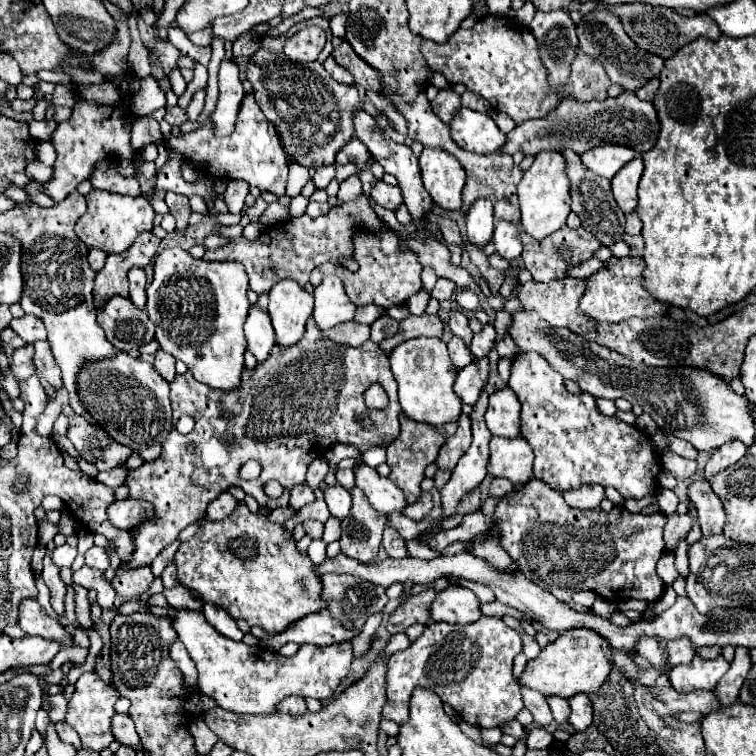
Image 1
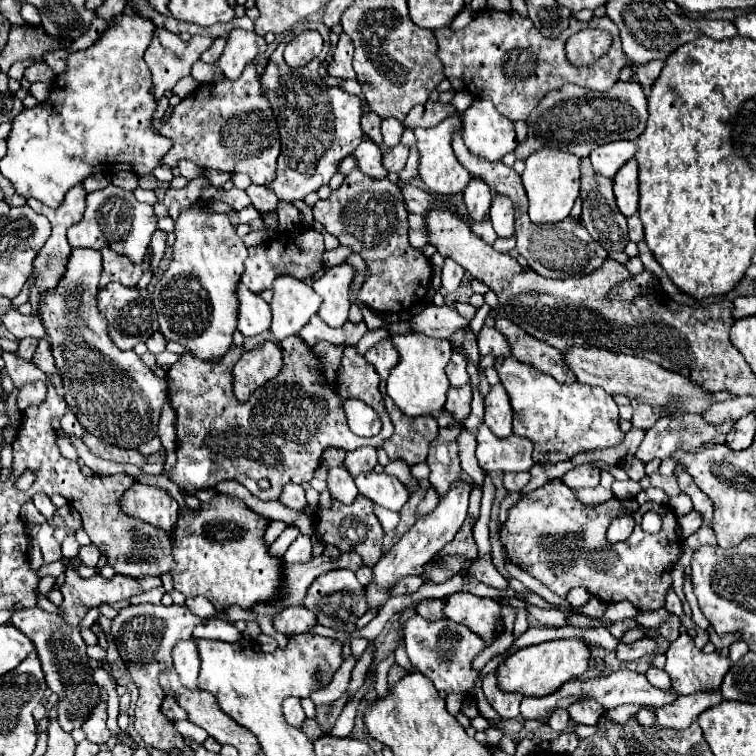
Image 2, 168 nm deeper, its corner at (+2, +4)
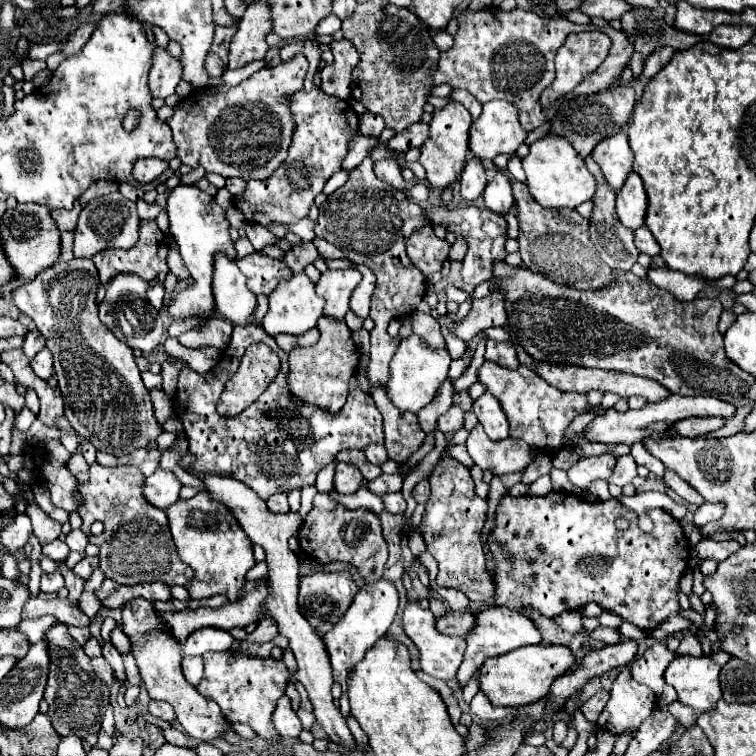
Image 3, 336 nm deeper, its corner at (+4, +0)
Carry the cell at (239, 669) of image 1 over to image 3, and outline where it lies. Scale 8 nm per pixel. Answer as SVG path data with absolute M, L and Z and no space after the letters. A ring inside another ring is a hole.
M234 651L208 653L202 655L202 659L204 677L196 685L196 689L204 697L214 699L220 705L222 713L230 719L230 723L244 723L270 745L280 745L280 735L272 725L272 711L276 707L276 701L284 695L288 681L294 677L292 671L288 671L280 659L250 657Z

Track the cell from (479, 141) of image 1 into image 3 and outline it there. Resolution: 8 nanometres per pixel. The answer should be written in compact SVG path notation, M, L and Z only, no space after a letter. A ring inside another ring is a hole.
M490 101L482 105L480 117L472 121L468 147L478 159L492 161L496 155L514 155L524 139L526 131L518 123L516 107Z

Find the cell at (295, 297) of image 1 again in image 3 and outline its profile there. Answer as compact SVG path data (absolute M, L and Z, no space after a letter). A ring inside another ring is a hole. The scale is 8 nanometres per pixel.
M306 273L292 275L290 279L282 279L280 285L274 289L270 295L270 307L268 313L264 315L262 327L268 335L278 335L278 333L290 333L290 335L302 335L308 329L316 327L316 321L322 317L322 307L324 299L320 299L314 291L314 283Z

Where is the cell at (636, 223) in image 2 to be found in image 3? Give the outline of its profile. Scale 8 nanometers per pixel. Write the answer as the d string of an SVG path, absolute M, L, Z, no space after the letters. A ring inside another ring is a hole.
M642 225L642 227L638 227L638 229L634 231L634 245L636 245L636 249L638 249L640 253L648 253L648 255L652 255L652 257L658 255L658 243L656 243L654 235L648 231L646 225Z

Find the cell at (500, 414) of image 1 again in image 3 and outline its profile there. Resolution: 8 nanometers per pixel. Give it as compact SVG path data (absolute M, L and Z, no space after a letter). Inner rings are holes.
M486 391L484 395L480 395L474 401L472 411L476 413L478 421L482 423L486 435L492 441L502 441L502 439L508 437L508 419L506 419L506 413L502 411L500 401L496 401L496 397L490 391Z

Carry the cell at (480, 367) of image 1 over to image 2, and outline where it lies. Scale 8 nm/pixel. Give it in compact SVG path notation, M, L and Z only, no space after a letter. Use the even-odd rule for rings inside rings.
M464 385L460 389L448 389L448 399L444 411L452 415L454 425L462 425L462 419L470 415L470 401L472 401L472 389L470 385Z

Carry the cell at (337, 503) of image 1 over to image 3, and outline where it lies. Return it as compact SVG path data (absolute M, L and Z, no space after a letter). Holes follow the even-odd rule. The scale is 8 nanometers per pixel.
M338 463L336 465L336 475L334 475L334 489L340 493L340 495L350 495L354 493L360 483L362 483L362 475L360 471L350 465L350 463Z

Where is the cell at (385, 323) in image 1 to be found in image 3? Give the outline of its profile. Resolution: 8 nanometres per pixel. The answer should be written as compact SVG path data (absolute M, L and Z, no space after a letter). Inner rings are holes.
M370 385L370 397L384 417L384 447L388 451L388 459L396 463L408 461L410 455L420 449L426 437L418 425L416 415L396 411L396 407L392 407L390 399L386 397L384 387L380 385Z

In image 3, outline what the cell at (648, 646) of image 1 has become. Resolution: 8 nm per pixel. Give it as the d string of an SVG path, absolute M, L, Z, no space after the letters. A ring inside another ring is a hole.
M674 701L674 703L670 703L670 705L668 705L668 709L670 709L670 713L672 713L672 715L674 715L678 721L682 721L682 725L684 725L684 727L694 725L696 713L694 713L694 709L692 709L692 707L682 705L682 703Z

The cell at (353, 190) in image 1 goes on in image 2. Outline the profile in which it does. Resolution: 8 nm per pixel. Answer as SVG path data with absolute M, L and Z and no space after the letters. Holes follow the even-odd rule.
M356 167L326 201L318 201L312 209L316 223L366 261L370 277L358 291L358 299L372 311L400 313L428 293L432 263L408 241L408 211L396 183L368 177Z

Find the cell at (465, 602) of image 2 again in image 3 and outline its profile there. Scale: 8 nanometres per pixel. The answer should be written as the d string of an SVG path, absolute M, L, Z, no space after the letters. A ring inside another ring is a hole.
M486 605L482 607L476 615L476 625L466 633L466 643L468 643L468 649L464 653L464 661L460 665L460 671L456 675L458 679L458 685L464 687L472 673L484 663L484 659L488 657L498 657L498 655L504 655L508 651L514 651L518 647L524 647L524 645L538 645L542 643L542 635L538 633L538 629L532 625L530 619L526 619L524 615L518 615L516 611L508 609L508 607L496 607L496 605Z

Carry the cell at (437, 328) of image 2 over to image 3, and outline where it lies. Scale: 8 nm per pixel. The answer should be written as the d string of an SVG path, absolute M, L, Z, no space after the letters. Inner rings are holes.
M490 293L484 299L472 299L472 309L462 321L452 321L448 315L440 315L438 323L442 329L452 331L458 339L468 343L480 331L484 331L492 325L504 325L506 323L504 299L500 299L500 295L496 295L496 293Z

